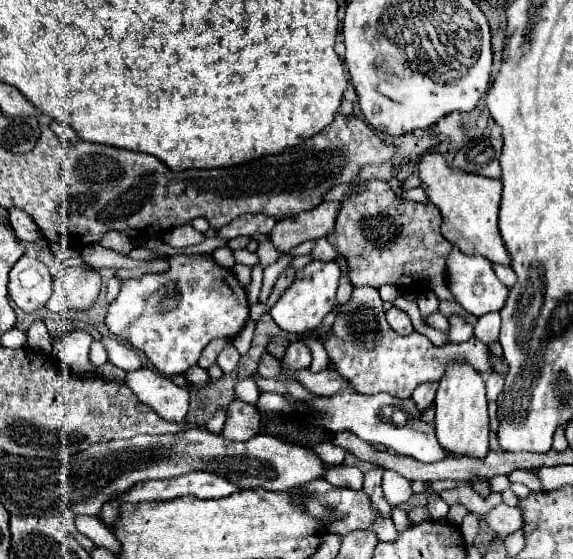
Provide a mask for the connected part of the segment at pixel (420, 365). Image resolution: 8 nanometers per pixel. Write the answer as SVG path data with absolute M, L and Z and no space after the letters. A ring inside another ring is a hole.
M354 287L352 299L340 307L340 313L334 321L334 333L326 343L326 351L330 357L330 369L338 371L342 377L352 381L356 391L366 395L390 393L392 397L406 399L420 383L440 381L444 375L444 363L452 359L466 359L484 375L494 373L492 361L488 359L490 349L476 337L460 345L434 347L420 333L402 337L396 331L392 331L384 317L378 289L374 287ZM370 333L372 333L372 347L370 347Z

